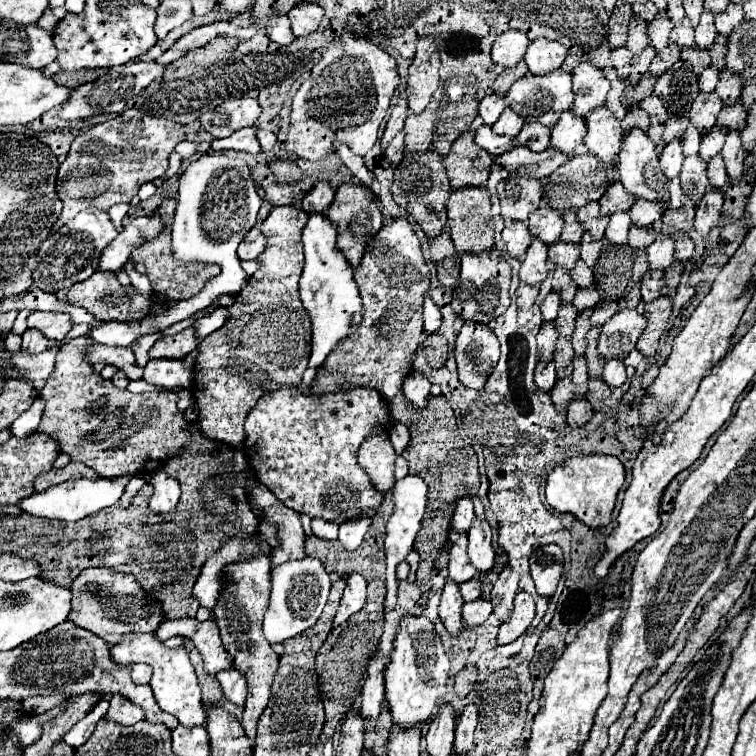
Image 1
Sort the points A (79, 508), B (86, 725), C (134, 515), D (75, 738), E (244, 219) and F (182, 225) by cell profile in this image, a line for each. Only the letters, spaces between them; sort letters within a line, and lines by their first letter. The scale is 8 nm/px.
A
B D
C
E F

